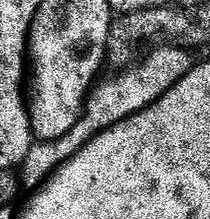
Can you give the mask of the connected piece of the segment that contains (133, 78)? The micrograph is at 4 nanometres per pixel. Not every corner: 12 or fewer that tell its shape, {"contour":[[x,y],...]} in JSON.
{"contour":[[149,49],[93,85],[64,136],[33,143],[21,185],[42,186],[94,135],[166,96],[194,58]]}

